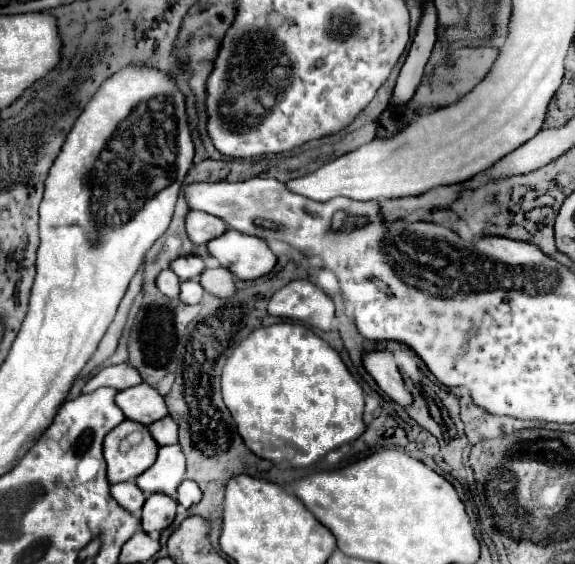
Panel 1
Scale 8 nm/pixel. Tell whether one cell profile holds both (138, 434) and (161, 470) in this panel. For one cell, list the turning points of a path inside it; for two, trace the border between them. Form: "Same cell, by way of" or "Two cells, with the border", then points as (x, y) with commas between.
Two cells, with the border (135, 482), (136, 477), (138, 477), (138, 475), (144, 473), (146, 469), (149, 469), (156, 462), (159, 447)

